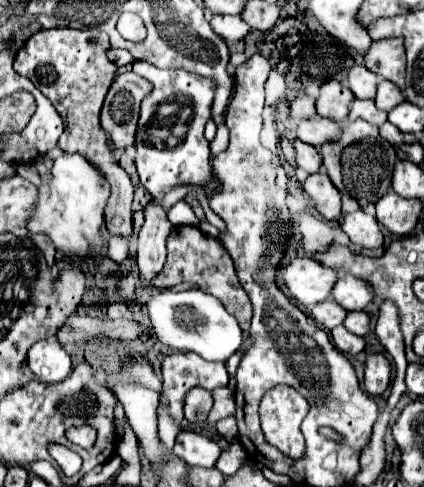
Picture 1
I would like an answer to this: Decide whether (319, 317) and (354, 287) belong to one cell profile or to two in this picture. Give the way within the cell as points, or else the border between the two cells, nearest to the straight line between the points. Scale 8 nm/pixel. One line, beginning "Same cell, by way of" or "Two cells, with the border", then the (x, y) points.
Two cells, with the border (330, 298), (348, 312)

